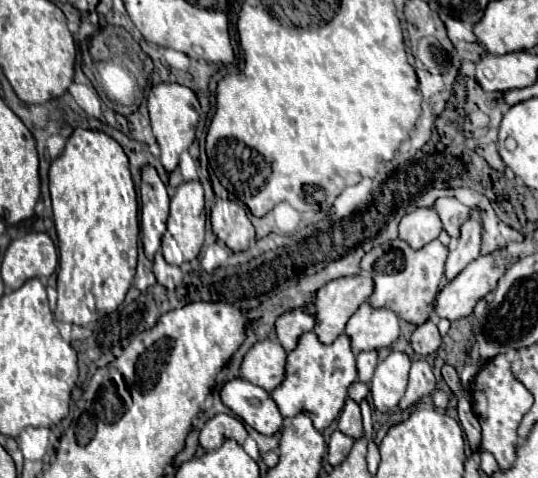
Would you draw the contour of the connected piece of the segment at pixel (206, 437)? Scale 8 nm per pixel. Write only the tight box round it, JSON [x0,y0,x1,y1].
[199,414,249,450]

